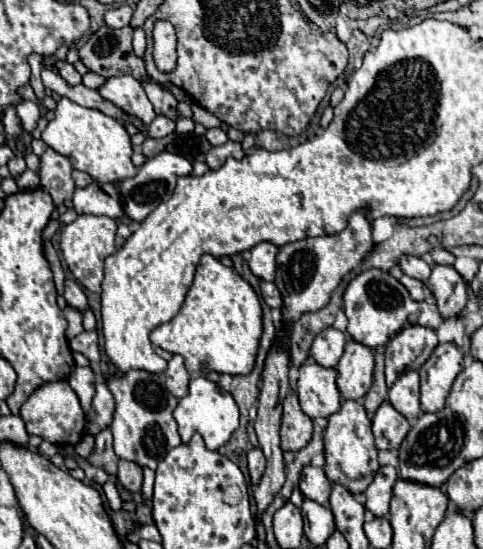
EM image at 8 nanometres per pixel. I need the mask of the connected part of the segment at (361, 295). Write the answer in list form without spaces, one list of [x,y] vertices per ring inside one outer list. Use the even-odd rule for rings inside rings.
[[[377,268],[365,270],[357,278],[353,278],[345,290],[343,300],[345,300],[343,310],[349,320],[349,326],[347,326],[349,336],[355,342],[359,342],[371,350],[385,346],[391,340],[391,336],[395,336],[399,330],[407,328],[407,326],[419,324],[419,326],[437,330],[439,324],[443,322],[443,318],[437,314],[435,306],[431,306],[429,302],[411,300],[409,292],[405,290],[405,286],[401,286],[399,280],[395,280],[389,272],[381,272]]]

